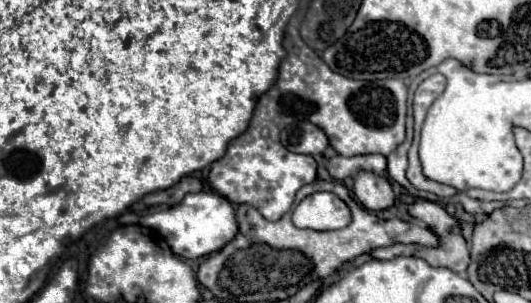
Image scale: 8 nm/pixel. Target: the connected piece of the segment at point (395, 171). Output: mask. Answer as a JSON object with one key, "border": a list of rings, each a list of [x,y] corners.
{"border":[[[400,147],[396,151],[392,151],[392,155],[388,155],[388,175],[394,181],[398,181],[414,197],[422,197],[422,199],[428,199],[428,201],[438,201],[436,195],[430,195],[426,191],[418,191],[418,189],[412,187],[412,183],[406,179],[406,167],[408,167],[408,159],[400,155]]]}

